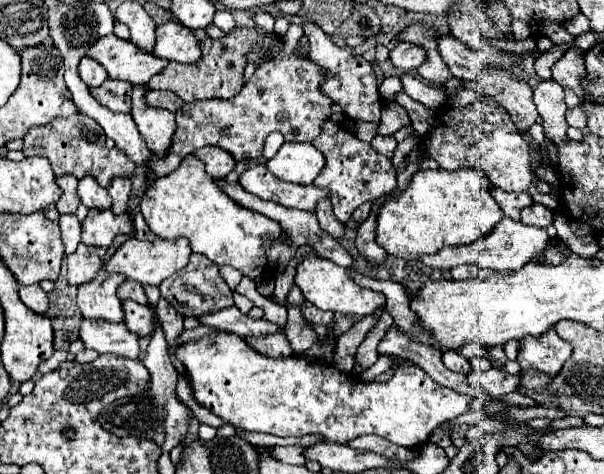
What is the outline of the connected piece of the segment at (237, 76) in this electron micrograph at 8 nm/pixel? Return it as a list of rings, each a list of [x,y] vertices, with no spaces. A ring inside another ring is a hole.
[[[234,29],[226,33],[222,39],[206,39],[200,41],[202,59],[192,65],[184,63],[168,63],[168,67],[154,75],[148,81],[148,89],[168,89],[176,93],[182,101],[198,101],[198,99],[232,99],[238,95],[238,91],[244,87],[244,67],[246,67],[246,55],[256,47],[266,45],[268,49],[274,45],[274,39],[264,37],[254,29]]]

